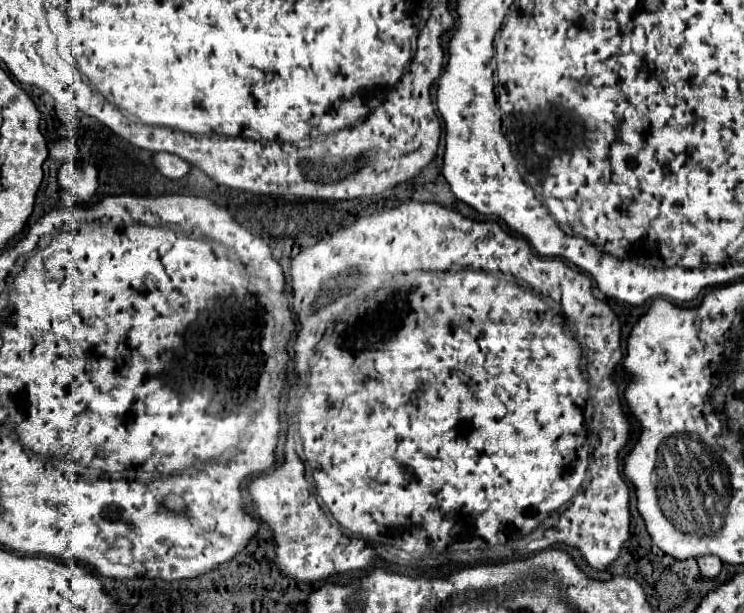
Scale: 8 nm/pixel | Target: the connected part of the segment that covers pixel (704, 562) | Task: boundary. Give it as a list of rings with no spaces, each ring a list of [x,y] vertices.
[[[703,556],[697,560],[699,562],[699,570],[701,570],[701,576],[707,578],[707,580],[715,580],[723,568],[723,564],[719,562],[719,558],[715,556]]]

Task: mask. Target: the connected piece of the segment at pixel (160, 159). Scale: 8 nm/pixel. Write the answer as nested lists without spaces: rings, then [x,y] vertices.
[[[157,152],[153,154],[153,166],[167,178],[171,180],[177,180],[181,176],[185,176],[189,172],[189,164],[183,162],[181,158],[177,156],[171,156],[167,152]]]

